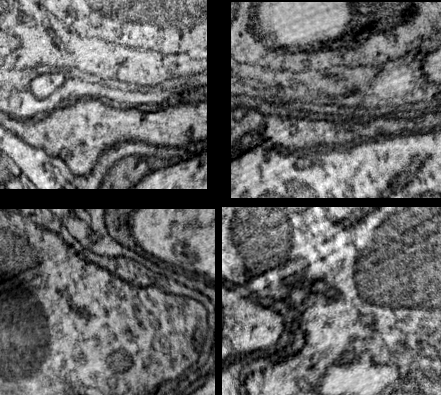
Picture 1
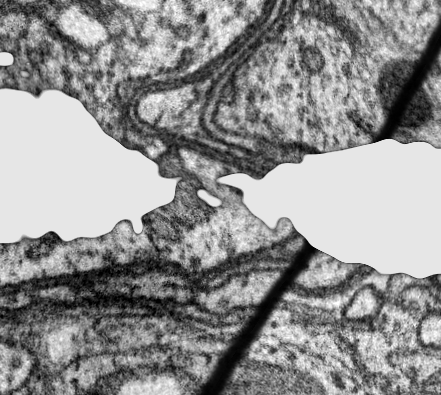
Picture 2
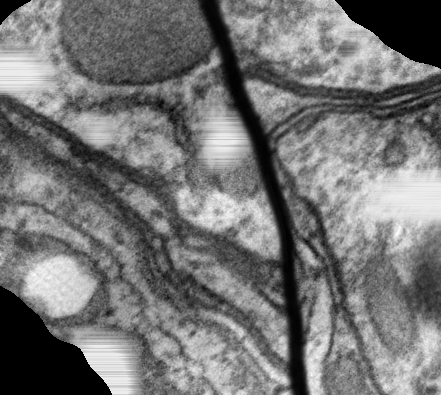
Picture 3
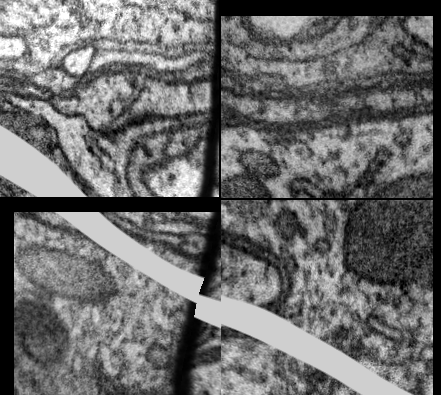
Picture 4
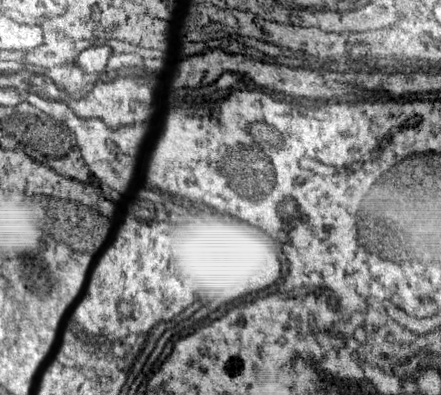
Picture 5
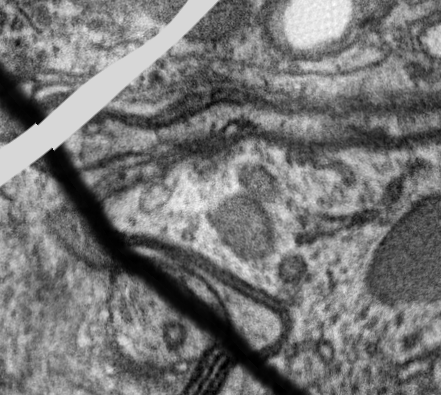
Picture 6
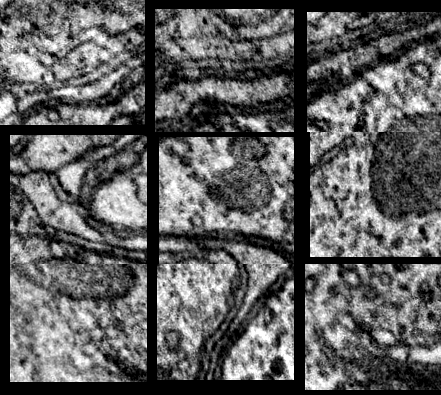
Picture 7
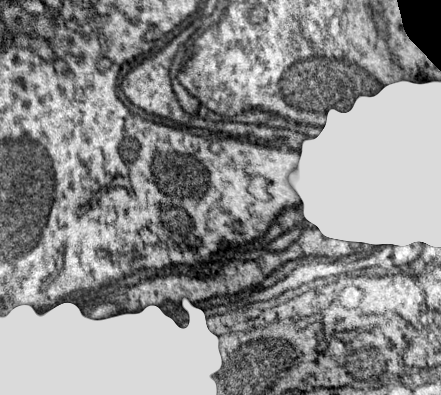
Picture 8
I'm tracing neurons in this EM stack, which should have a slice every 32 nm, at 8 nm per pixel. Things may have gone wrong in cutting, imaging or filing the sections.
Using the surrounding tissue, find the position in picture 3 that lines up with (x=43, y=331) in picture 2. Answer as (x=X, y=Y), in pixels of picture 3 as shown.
(x=26, y=161)

